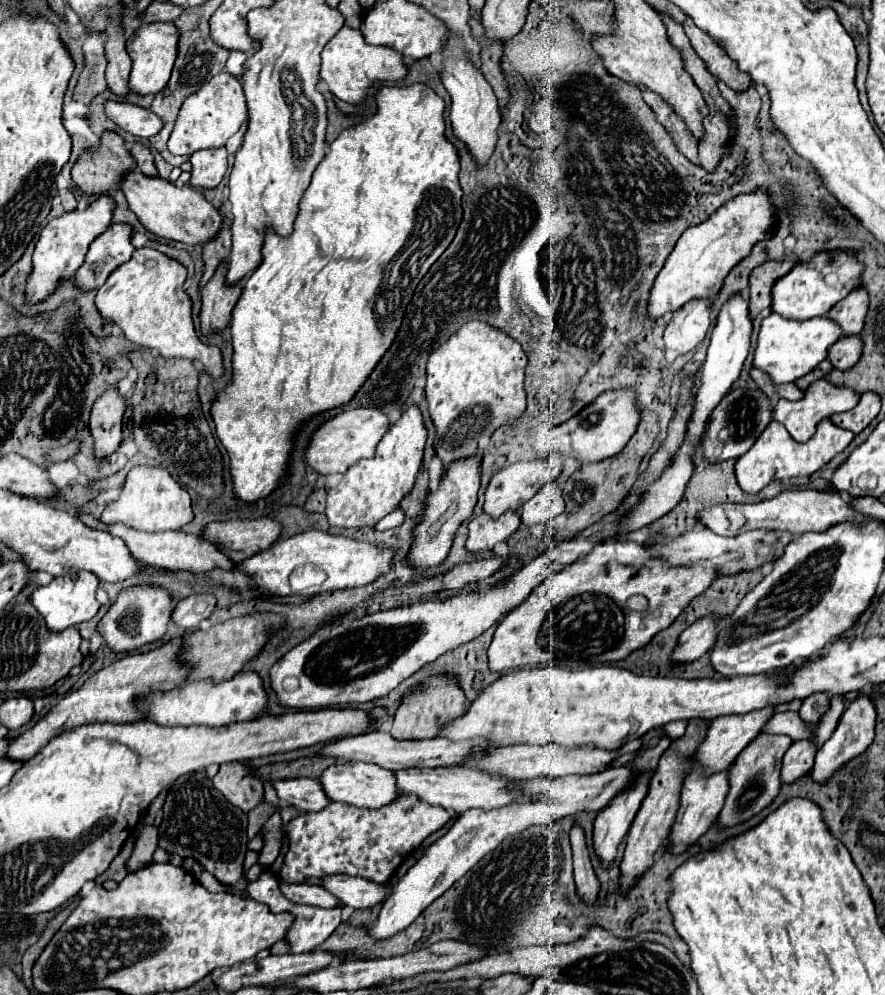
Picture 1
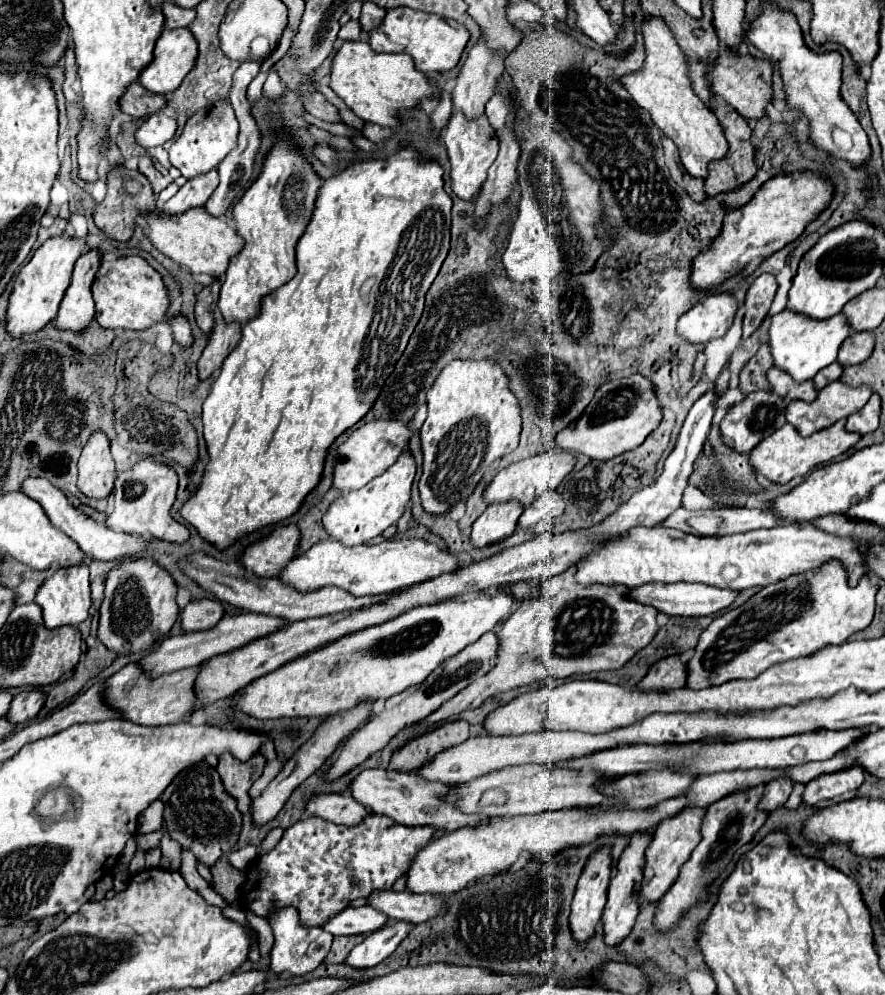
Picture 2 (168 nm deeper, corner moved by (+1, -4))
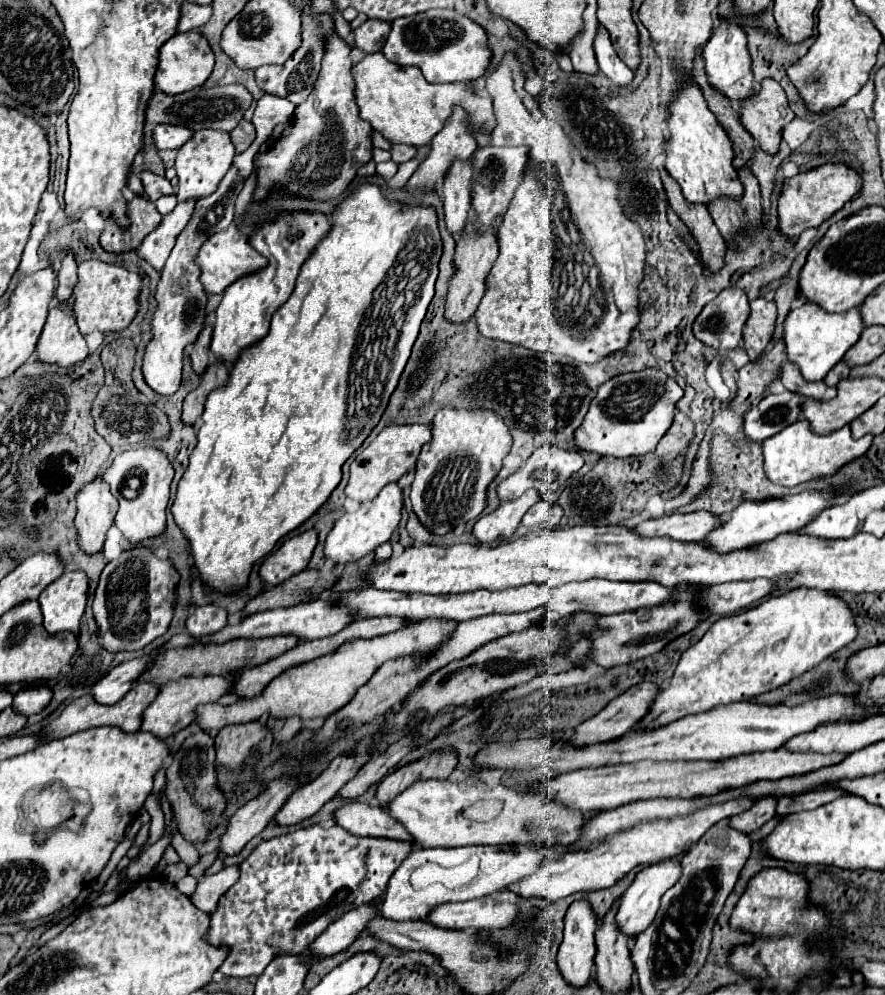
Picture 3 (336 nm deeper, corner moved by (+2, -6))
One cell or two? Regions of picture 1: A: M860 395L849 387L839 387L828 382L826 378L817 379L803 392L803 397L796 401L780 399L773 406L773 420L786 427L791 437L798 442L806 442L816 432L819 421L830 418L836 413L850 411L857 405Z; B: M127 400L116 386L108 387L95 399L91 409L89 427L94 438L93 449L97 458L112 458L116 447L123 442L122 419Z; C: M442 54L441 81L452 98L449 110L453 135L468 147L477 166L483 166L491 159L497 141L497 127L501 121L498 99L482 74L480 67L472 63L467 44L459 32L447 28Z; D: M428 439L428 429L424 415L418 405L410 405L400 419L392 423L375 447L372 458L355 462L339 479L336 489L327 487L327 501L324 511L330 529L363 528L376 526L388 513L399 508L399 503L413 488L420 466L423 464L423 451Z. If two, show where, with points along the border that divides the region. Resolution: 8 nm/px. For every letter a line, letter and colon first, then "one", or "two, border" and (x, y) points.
A: one
B: one
C: one
D: one

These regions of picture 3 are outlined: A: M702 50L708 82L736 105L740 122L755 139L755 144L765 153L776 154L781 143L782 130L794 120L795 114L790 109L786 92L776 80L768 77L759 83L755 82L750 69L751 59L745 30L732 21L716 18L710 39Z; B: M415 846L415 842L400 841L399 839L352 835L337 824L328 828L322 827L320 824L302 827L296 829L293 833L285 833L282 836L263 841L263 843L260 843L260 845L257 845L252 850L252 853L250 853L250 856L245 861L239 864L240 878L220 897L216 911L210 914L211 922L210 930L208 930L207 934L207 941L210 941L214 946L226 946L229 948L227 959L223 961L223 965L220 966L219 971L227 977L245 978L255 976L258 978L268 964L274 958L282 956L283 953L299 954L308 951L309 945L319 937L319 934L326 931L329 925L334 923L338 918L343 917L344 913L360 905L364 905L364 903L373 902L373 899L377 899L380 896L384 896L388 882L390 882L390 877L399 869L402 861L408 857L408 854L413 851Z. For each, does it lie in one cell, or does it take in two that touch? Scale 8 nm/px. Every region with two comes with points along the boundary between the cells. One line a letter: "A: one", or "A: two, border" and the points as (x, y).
A: two, border (758, 83), (750, 96), (741, 98), (734, 103)
B: one

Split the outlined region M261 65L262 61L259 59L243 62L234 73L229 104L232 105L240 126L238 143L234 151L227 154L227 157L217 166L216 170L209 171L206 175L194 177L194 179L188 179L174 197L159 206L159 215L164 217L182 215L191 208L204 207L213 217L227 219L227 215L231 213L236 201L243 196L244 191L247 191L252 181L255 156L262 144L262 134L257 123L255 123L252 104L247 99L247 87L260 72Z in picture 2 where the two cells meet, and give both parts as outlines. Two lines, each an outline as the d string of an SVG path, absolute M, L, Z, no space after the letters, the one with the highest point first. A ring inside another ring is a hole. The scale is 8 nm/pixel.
M259 59L243 62L234 73L229 104L232 105L240 130L238 143L234 151L228 153L224 161L216 168L219 175L219 184L216 185L215 191L212 191L212 195L207 199L204 206L205 210L213 217L227 219L227 215L231 213L236 201L243 196L244 191L247 191L252 181L255 156L262 144L262 134L259 127L257 127L257 123L255 123L256 121L252 114L252 104L247 99L247 87L260 72L261 65L262 61Z
M217 170L209 171L206 175L199 175L194 179L188 179L174 197L159 206L159 215L164 217L182 215L191 208L204 207L207 199L212 195L212 191L215 191L217 184L219 184Z

